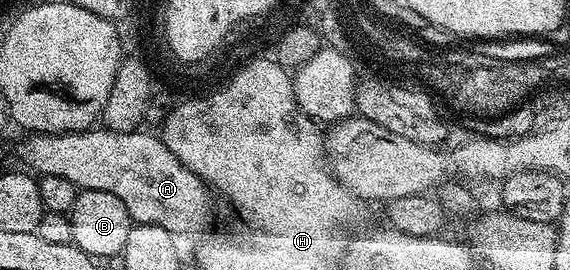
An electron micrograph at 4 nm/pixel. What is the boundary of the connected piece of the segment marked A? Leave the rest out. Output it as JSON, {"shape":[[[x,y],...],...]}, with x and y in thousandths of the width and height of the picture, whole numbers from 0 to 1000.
{"shape":[[[172,467],[149,489],[53,496],[33,526],[32,578],[67,652],[105,644],[139,704],[189,704],[218,748],[235,830],[288,837],[307,881],[365,841],[370,700],[295,556],[282,500],[256,485],[263,481],[205,489]]]}

